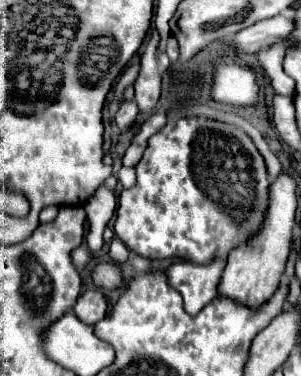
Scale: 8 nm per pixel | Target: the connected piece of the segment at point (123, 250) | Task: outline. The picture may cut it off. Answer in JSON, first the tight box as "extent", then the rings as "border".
{"extent":[110,238,128,264],"border":[[[114,238],[112,244],[110,244],[110,256],[112,256],[112,260],[116,260],[118,264],[122,264],[122,262],[128,258],[128,248],[126,248],[118,238]]]}

